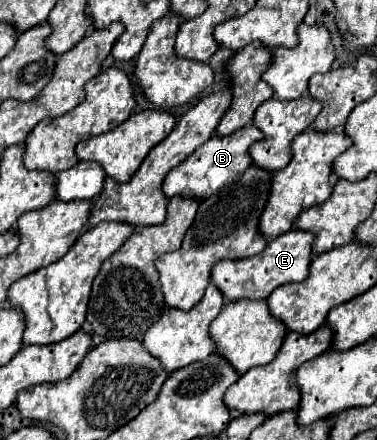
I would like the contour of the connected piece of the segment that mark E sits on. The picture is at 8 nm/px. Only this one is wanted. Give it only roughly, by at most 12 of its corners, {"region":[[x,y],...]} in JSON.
{"region":[[289,230],[263,252],[223,260],[211,282],[227,302],[265,300],[307,278],[313,236]]}

